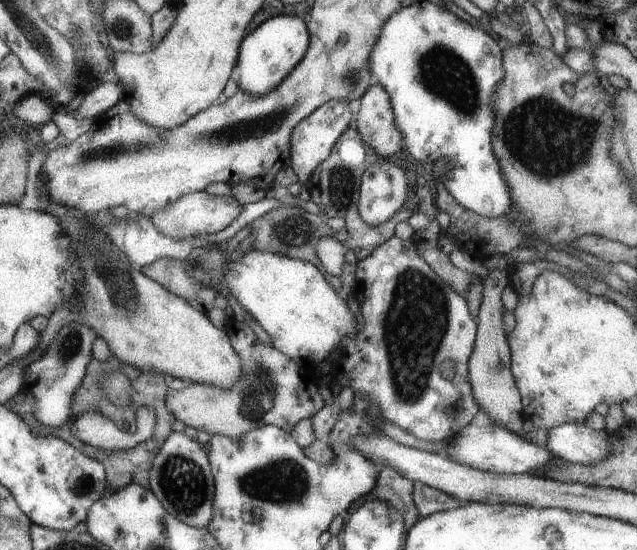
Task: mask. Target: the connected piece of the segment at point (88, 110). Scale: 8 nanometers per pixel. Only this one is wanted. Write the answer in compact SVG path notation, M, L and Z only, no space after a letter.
M109 80L89 91L73 117L77 119L94 118L115 106L121 99L122 86L119 80Z

